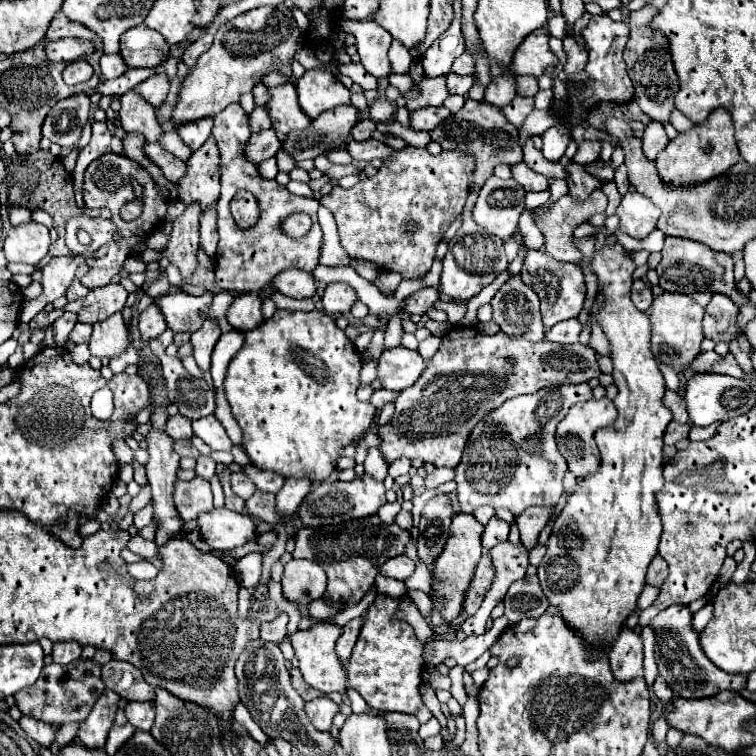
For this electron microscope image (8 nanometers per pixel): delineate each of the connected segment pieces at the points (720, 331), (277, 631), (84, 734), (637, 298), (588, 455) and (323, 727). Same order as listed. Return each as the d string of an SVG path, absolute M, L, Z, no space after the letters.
M715 293L711 303L705 309L705 317L703 317L703 331L707 339L713 339L715 343L725 341L729 343L733 337L737 337L741 333L739 325L737 325L737 305L721 293Z
M281 613L275 621L269 621L269 623L263 623L261 625L261 639L263 641L273 641L279 645L279 641L285 637L287 633L287 613Z
M105 691L97 705L91 709L89 717L79 725L77 737L87 749L101 749L105 745L105 737L109 733L109 725L115 721L119 695L113 691Z
M643 279L633 281L631 299L633 299L633 305L635 305L639 311L647 311L647 309L651 307L651 303L653 303L653 293L651 293L651 287L649 287Z
M603 397L603 399L589 399L585 403L573 405L569 409L567 417L557 425L557 433L555 433L557 447L559 447L561 455L567 459L569 471L575 475L577 481L581 481L581 479L597 473L601 457L599 457L599 449L595 445L593 435L595 435L597 429L609 427L615 421L615 417L617 417L617 409L613 405L613 401L609 401L607 397Z
M319 697L319 699L313 699L305 705L305 711L311 719L311 723L319 729L319 731L329 731L331 729L331 723L333 723L333 717L337 715L339 707L337 703L333 703L329 697Z

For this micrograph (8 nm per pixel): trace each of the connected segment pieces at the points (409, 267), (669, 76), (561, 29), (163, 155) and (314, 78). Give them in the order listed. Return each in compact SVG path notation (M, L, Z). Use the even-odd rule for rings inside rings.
M405 145L401 151L393 151L387 159L383 159L377 175L361 179L351 189L335 185L329 195L323 195L319 199L319 203L333 213L339 229L341 247L349 253L351 259L365 259L375 263L379 269L401 273L403 279L417 279L431 269L435 249L443 239L443 233L463 213L473 171L475 159L465 151L455 149L431 155L427 147Z
M643 7L639 11L633 11L629 15L629 41L625 47L625 65L627 65L627 73L633 81L635 87L635 101L639 103L639 107L643 109L643 113L647 113L653 121L659 123L669 123L669 115L673 111L673 97L679 89L679 81L673 69L673 61L669 57L669 45L665 43L665 37L661 37L661 33L649 29L649 21L657 15L657 9L653 7Z
M553 15L549 19L549 33L553 37L559 37L559 39L565 39L565 19L563 15Z
M155 141L155 143L145 143L143 149L145 149L145 153L153 159L153 163L161 167L163 175L165 175L173 185L177 185L179 177L185 175L187 165L185 165L181 159L177 159L175 155L171 155L169 151L165 151L157 141Z
M311 69L297 81L301 111L309 119L317 119L323 111L349 105L349 89L327 69Z

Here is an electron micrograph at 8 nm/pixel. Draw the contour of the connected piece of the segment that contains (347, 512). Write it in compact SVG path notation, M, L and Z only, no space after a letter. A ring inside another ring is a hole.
M367 475L351 481L351 483L341 483L341 481L325 481L325 485L315 485L311 493L303 499L303 503L297 509L297 517L303 521L307 527L323 527L323 525L333 525L333 523L343 523L351 519L365 519L369 515L375 515L381 505L385 505L385 487L381 481L375 481Z

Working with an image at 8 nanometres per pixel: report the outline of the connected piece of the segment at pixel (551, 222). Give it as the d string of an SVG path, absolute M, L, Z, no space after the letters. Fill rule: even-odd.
M597 191L593 193L593 197L589 197L589 201L581 205L573 203L573 199L565 195L549 209L549 213L543 219L537 219L533 215L537 227L545 235L547 253L559 261L581 265L581 251L571 241L573 231L581 223L591 219L595 213L603 213L605 207L607 207L607 197L603 191Z

